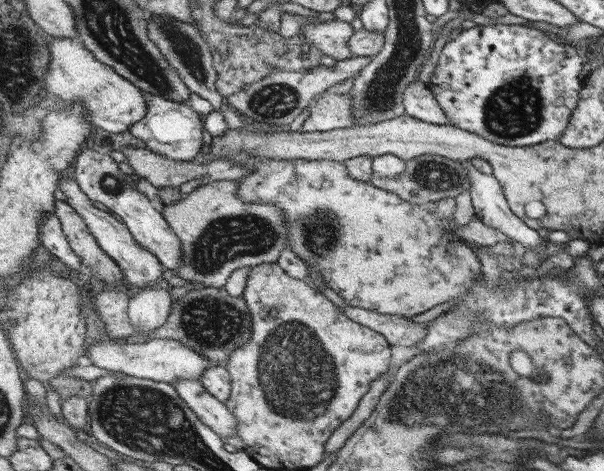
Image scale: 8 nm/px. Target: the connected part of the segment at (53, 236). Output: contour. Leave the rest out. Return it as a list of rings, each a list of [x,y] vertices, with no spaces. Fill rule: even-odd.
[[[55,212],[49,213],[41,223],[41,243],[64,265],[73,270],[82,267],[82,259],[72,249],[62,222]]]

